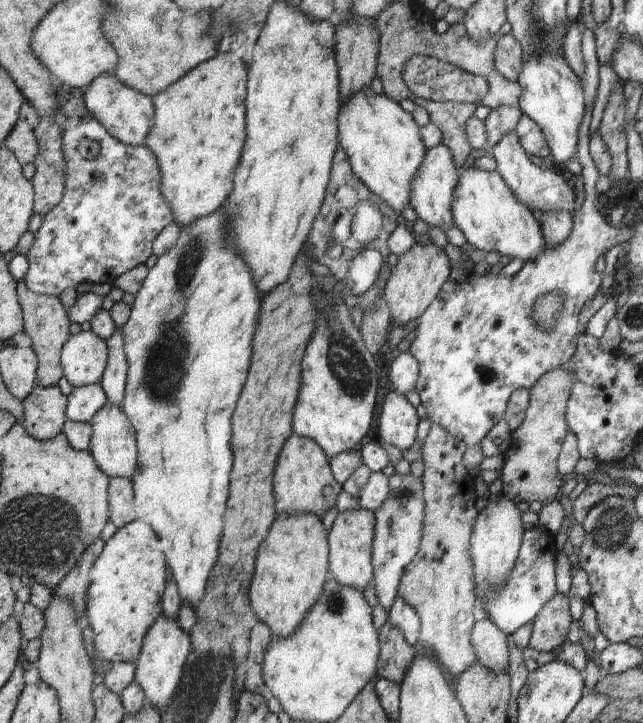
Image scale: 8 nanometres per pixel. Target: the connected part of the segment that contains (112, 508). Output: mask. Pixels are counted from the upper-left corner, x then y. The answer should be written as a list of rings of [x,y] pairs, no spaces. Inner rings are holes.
[[[110,478],[109,520],[117,529],[137,519],[133,508],[133,487],[126,478]]]

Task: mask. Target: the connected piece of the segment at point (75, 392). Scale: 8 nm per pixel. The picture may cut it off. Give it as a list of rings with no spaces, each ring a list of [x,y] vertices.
[[[99,383],[74,387],[67,398],[66,419],[80,423],[90,423],[90,420],[100,412],[100,408],[108,402]]]

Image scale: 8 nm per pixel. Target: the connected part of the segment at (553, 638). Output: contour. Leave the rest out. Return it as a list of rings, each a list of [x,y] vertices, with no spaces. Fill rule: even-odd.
[[[556,593],[536,615],[532,624],[529,642],[531,649],[538,652],[552,652],[568,642],[569,628],[573,621],[570,616],[571,596]]]

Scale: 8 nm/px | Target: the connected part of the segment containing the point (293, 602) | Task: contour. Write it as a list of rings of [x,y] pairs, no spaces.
[[[310,513],[292,514],[292,516],[284,516],[284,518],[277,516],[268,536],[258,548],[248,598],[252,612],[256,614],[258,621],[264,622],[270,628],[271,634],[278,638],[286,638],[286,636],[294,634],[296,628],[300,628],[308,610],[312,610],[312,606],[316,604],[316,600],[320,598],[320,594],[324,590],[330,562],[327,532],[322,524],[321,518]]]

